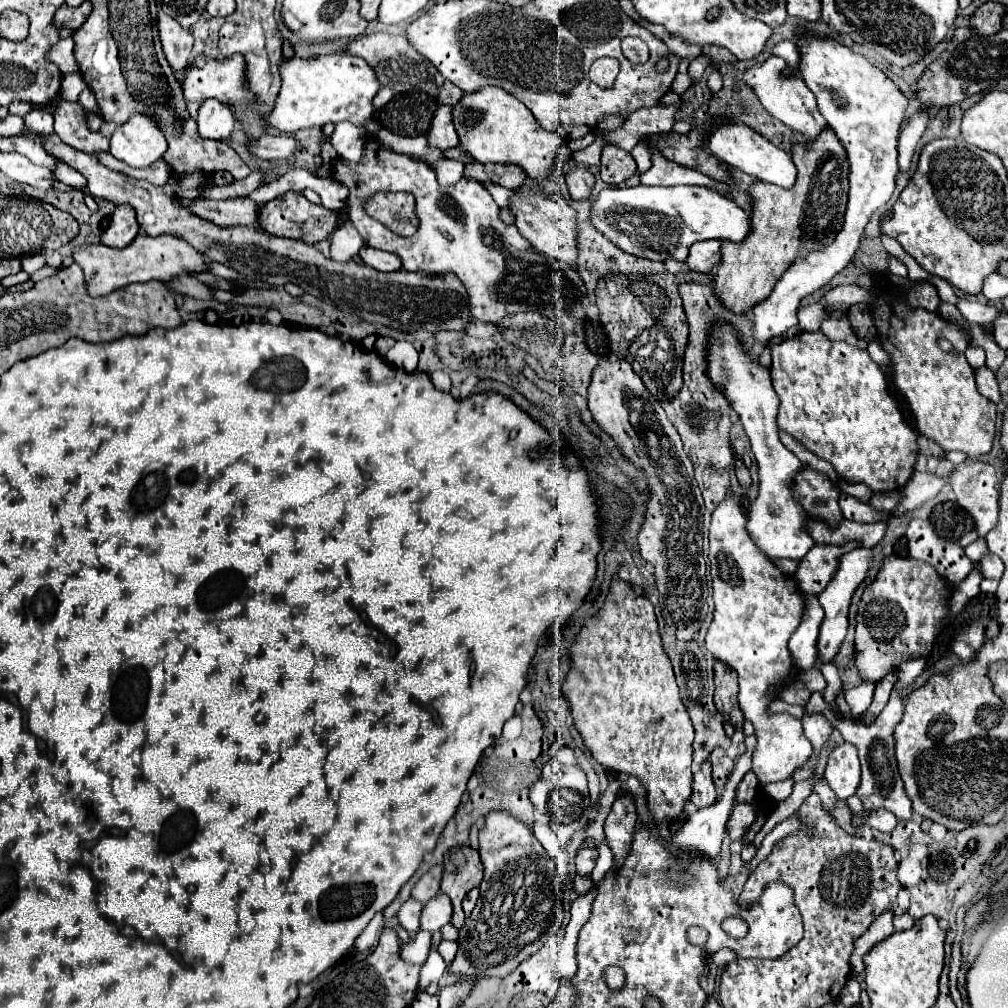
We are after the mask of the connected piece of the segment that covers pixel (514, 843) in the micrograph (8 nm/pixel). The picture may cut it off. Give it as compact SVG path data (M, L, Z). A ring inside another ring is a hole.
M489 812L483 818L483 826L479 828L479 854L483 862L483 882L481 882L481 896L477 900L475 912L465 920L465 926L459 932L459 950L455 960L451 962L451 970L459 976L507 976L511 974L523 956L523 948L527 944L533 944L535 940L543 938L545 934L557 930L565 920L563 910L563 886L559 880L559 872L555 868L555 862L549 858L547 850L539 844L539 840L533 836L531 828L517 820L515 816L509 816L509 812Z

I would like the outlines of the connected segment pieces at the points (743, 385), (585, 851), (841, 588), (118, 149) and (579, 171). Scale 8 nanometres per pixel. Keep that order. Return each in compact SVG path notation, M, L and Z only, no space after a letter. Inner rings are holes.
M715 326L711 330L709 378L727 396L731 408L739 414L759 466L759 496L755 504L751 504L751 510L747 514L747 530L753 542L769 558L801 560L815 546L815 540L809 536L807 530L807 522L811 520L811 516L805 516L805 508L801 508L801 504L797 504L797 500L793 500L793 494L789 492L789 480L797 476L803 464L779 440L779 398L771 386L769 370L761 368L749 354L743 352L735 332L729 326Z
M583 846L579 852L577 852L577 858L575 858L575 866L577 866L577 874L579 876L589 876L591 870L595 868L595 862L597 862L597 848L587 848Z
M865 548L851 550L851 552L843 554L837 574L833 576L829 586L817 596L819 604L825 610L825 618L823 618L823 624L821 624L821 636L817 638L817 652L821 652L821 664L831 662L835 658L835 654L839 652L839 646L841 646L841 642L843 642L843 638L847 634L847 626L849 626L849 622L847 622L849 602L851 602L851 596L853 596L855 588L865 580L869 562L871 562L871 550L865 550Z
M133 114L125 124L117 126L111 136L111 154L117 160L123 160L125 164L129 164L131 168L147 168L149 164L157 162L165 150L167 150L167 142L161 130L157 128L157 124L151 118L141 114Z
M575 166L567 174L567 184L569 184L569 194L575 202L589 200L595 184L595 176L587 170L587 166Z

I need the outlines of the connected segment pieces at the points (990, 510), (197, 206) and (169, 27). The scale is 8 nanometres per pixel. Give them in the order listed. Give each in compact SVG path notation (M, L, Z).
M983 462L961 464L951 474L951 486L956 502L971 512L979 532L989 532L998 521L999 492L997 492L997 468Z
M231 198L231 200L195 200L191 210L197 216L205 216L207 220L221 226L255 226L257 228L257 208L249 198Z
M159 10L159 38L163 44L163 52L175 72L177 78L181 78L181 72L189 68L191 64L191 48L193 48L193 34L187 28L181 28L177 20L167 16Z

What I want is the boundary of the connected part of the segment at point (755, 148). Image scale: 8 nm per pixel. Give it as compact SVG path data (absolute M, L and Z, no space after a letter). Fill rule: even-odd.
M721 124L707 140L709 150L721 160L731 164L733 168L753 176L755 180L777 184L781 188L791 188L797 178L797 168L789 154L785 154L781 148L771 144L767 138L763 138L759 132L751 130L745 124Z

